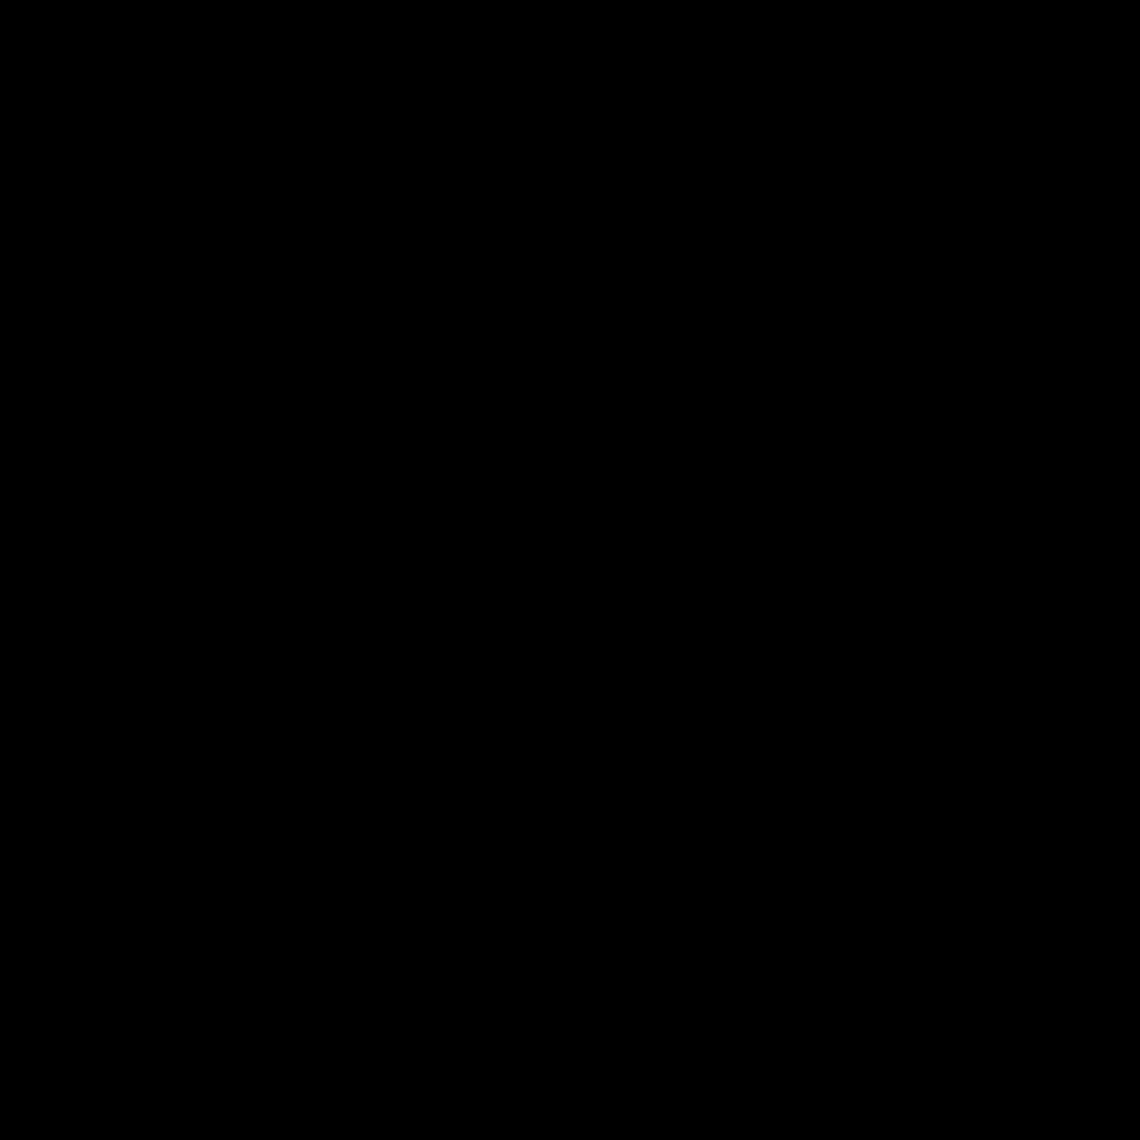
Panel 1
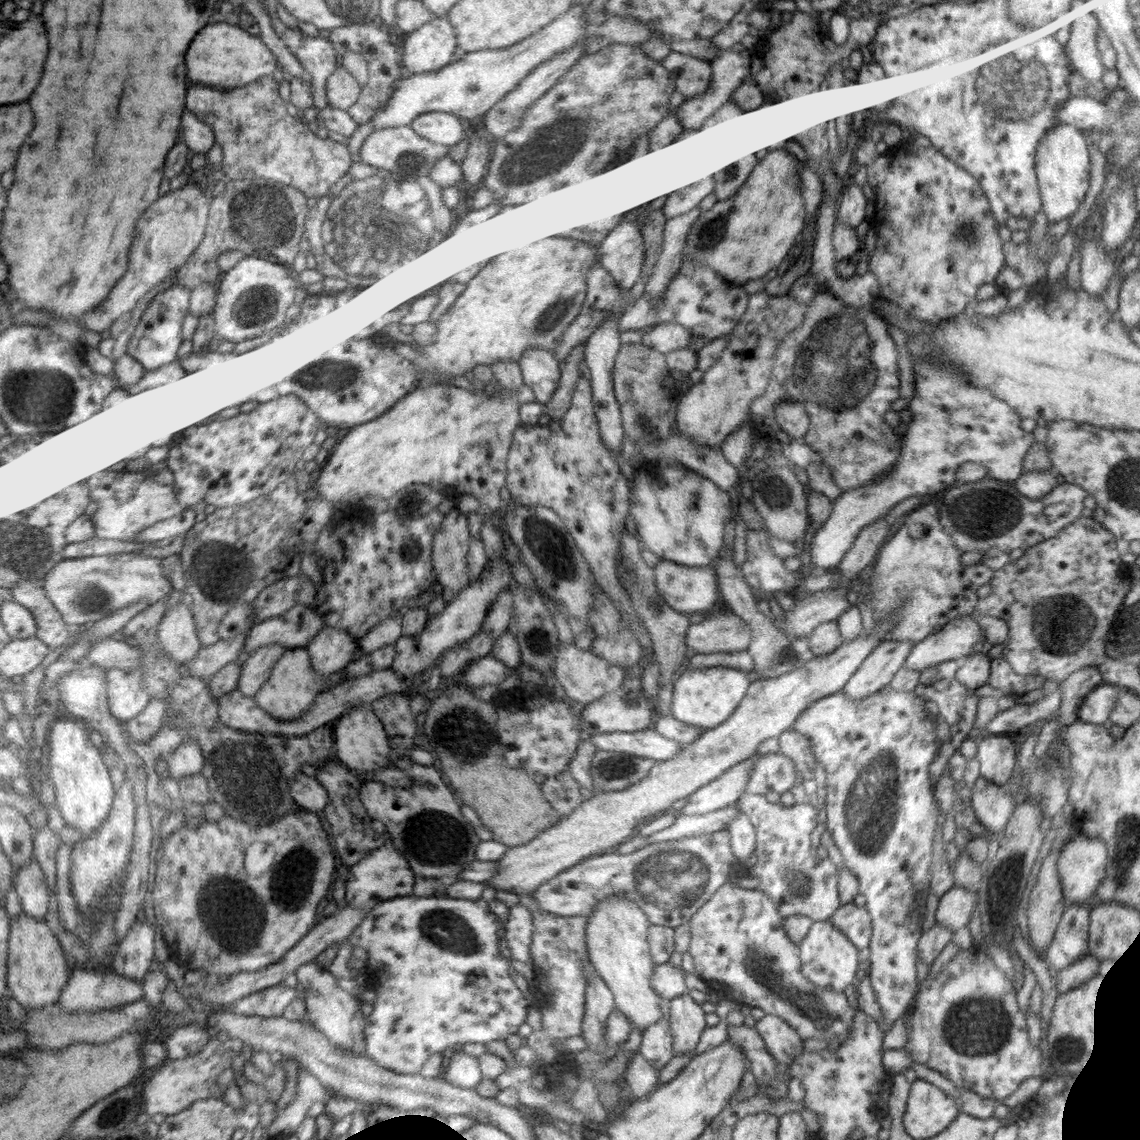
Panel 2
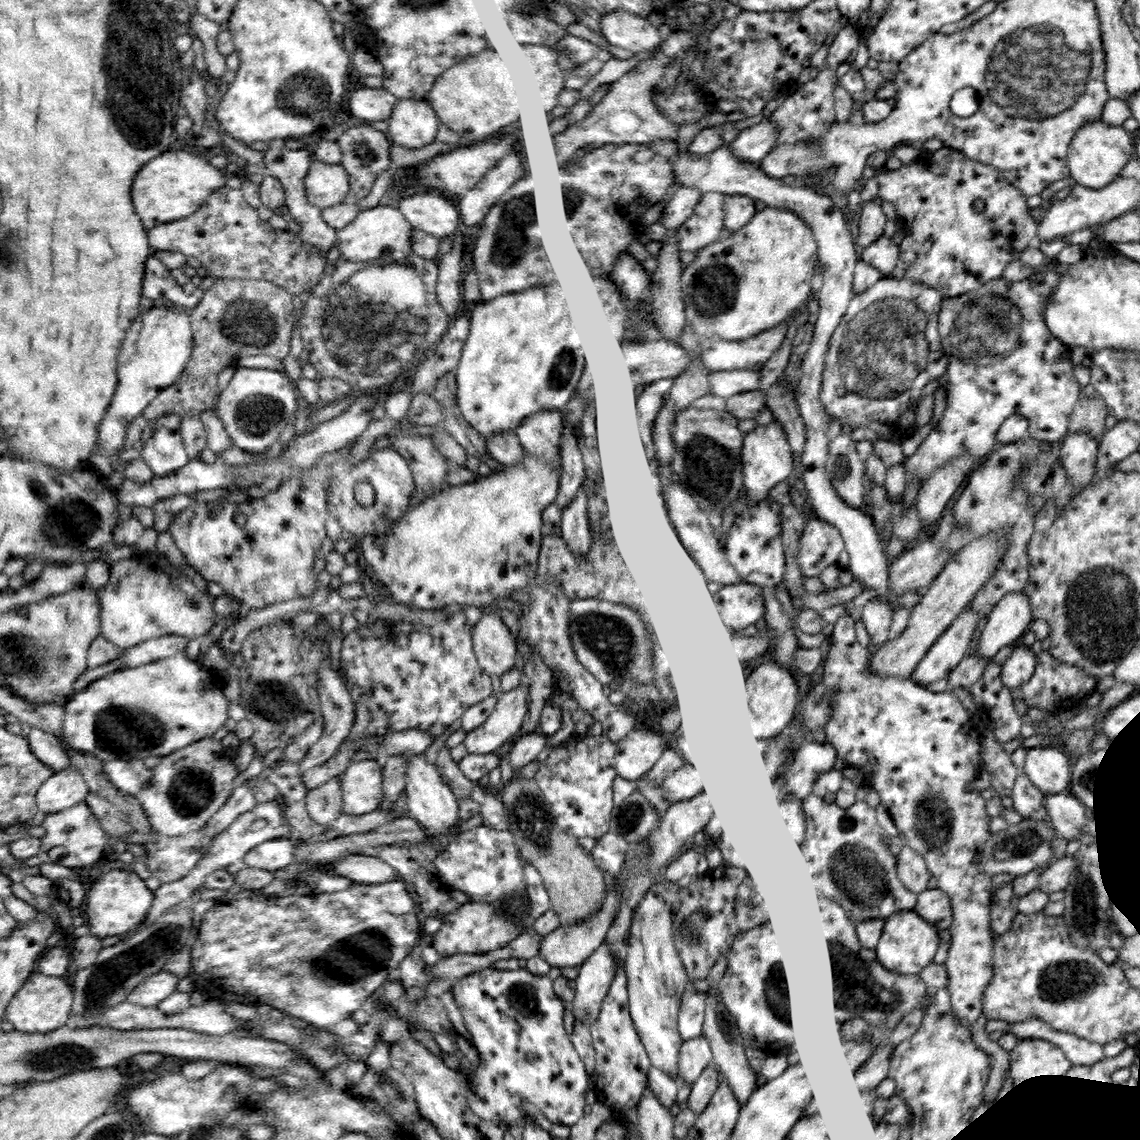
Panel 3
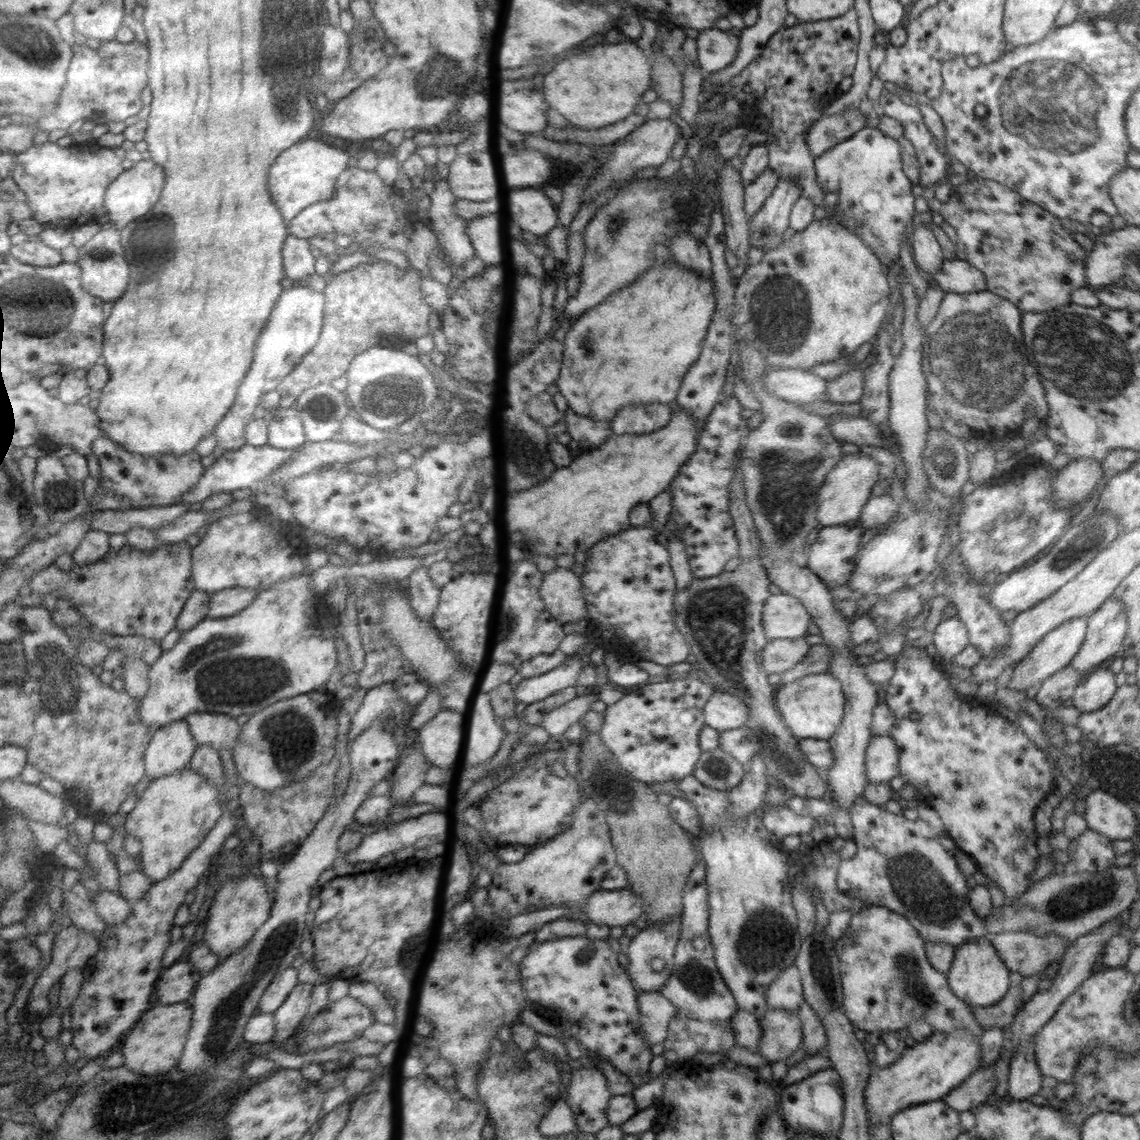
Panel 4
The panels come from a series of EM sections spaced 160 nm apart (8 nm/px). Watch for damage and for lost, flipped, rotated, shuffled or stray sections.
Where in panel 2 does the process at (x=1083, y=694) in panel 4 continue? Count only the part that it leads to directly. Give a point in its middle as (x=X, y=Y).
(x=974, y=670)

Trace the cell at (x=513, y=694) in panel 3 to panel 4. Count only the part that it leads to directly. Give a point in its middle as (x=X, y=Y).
(x=531, y=690)

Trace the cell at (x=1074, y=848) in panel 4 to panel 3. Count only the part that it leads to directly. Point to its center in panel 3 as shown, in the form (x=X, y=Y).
(x=1027, y=798)

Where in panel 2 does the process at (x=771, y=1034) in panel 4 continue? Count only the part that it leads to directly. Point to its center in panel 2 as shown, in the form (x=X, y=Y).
(x=668, y=981)

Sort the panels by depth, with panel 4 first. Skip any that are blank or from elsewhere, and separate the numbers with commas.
4, 3, 2

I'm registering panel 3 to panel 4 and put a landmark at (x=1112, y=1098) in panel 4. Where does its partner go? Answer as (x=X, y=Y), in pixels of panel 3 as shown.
(x=1044, y=1026)

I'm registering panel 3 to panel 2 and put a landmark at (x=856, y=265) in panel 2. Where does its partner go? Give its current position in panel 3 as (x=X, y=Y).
(x=889, y=267)

